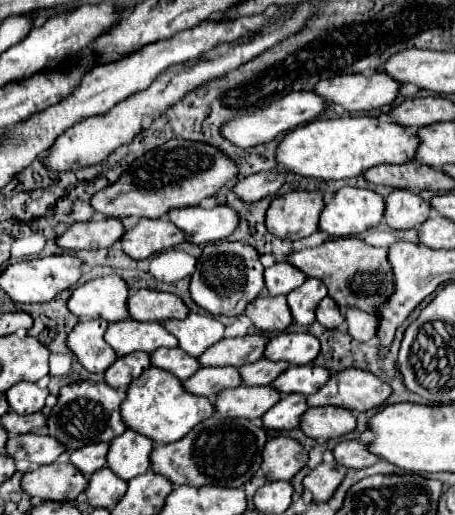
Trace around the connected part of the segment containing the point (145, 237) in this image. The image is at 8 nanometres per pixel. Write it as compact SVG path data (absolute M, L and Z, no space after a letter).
M141 218L119 240L121 250L133 260L149 258L149 256L169 250L181 242L185 242L185 238L181 236L181 230L165 218L157 218L157 220Z

